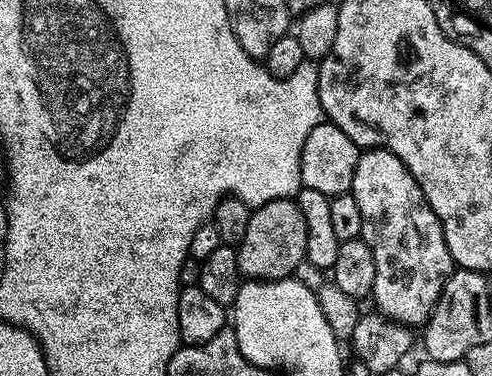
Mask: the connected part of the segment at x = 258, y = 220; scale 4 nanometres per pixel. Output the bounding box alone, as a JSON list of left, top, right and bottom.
[236,197,308,281]

